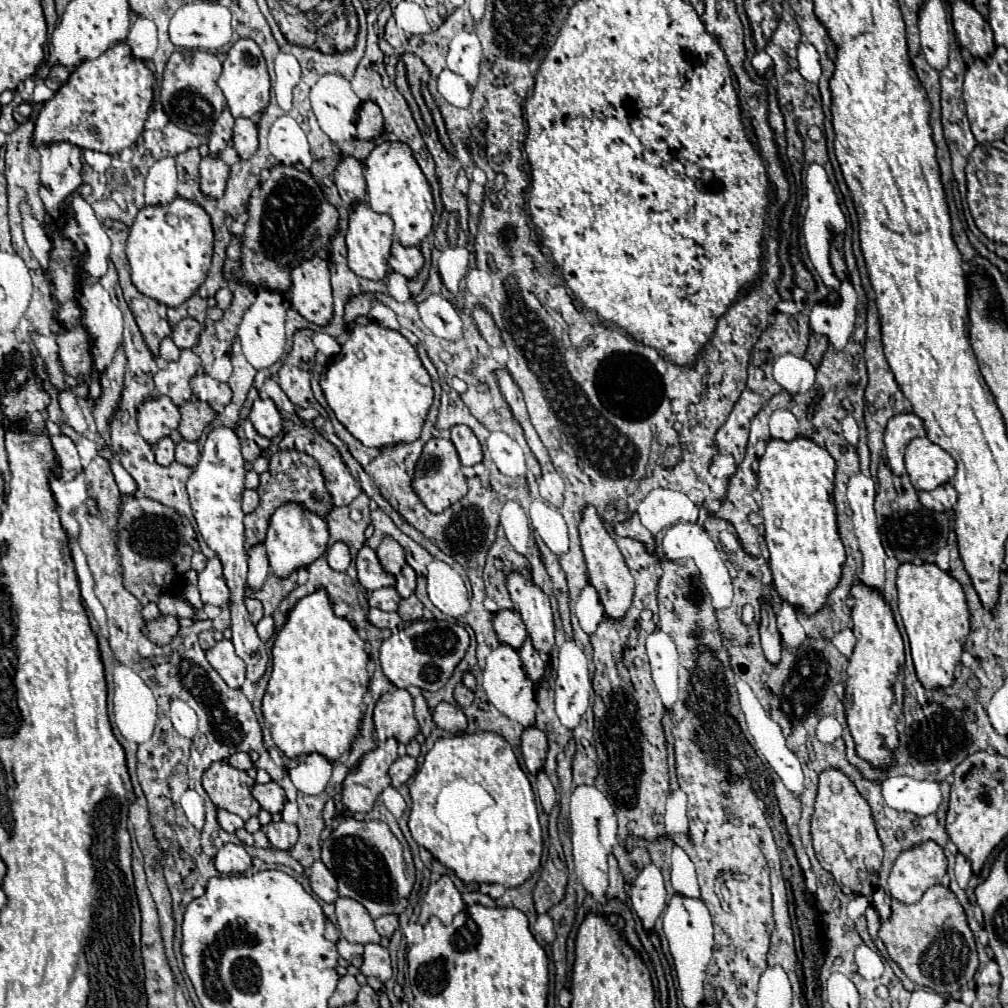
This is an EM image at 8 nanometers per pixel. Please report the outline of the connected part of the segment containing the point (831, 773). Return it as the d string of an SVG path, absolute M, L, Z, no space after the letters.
M824 770L812 816L812 844L818 862L832 872L840 890L850 896L870 896L878 886L878 870L882 864L882 842L878 838L870 806L858 794L856 786L840 770Z

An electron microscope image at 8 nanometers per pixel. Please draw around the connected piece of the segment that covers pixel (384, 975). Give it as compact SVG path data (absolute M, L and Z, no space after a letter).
M366 944L362 960L364 962L360 966L360 972L364 976L374 976L380 982L386 982L392 976L390 954L388 954L388 950L384 946L380 946L380 944Z

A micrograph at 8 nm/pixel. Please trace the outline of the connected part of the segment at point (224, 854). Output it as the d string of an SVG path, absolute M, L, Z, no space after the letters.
M224 844L216 858L214 858L214 866L220 874L242 874L246 870L250 870L252 866L252 858L250 854L244 850L244 846L240 844Z

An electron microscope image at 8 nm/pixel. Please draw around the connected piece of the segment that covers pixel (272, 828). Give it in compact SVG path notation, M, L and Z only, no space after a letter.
M282 820L280 822L270 822L262 830L268 836L270 844L278 850L290 850L298 840L298 828L294 824L286 824Z

